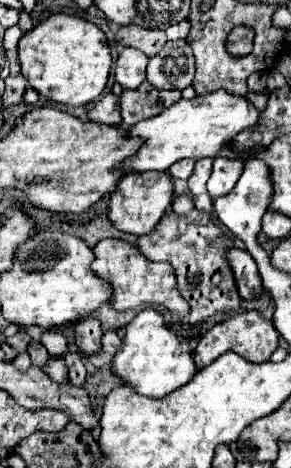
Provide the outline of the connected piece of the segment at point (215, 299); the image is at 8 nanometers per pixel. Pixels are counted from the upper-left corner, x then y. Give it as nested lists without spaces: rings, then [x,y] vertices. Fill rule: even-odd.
[[[192,209],[188,215],[176,215],[168,211],[152,233],[138,239],[140,251],[152,261],[168,261],[174,267],[174,273],[180,275],[180,293],[190,305],[190,323],[200,323],[214,315],[216,311],[230,311],[240,307],[240,295],[226,263],[226,247],[232,247],[232,241],[224,235],[222,227],[214,223],[204,211]]]

